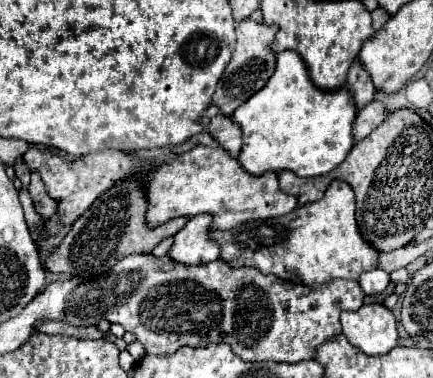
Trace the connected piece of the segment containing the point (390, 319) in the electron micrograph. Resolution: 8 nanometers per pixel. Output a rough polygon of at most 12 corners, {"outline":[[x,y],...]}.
{"outline":[[382,304],[342,312],[348,342],[370,356],[396,346],[396,320]]}

